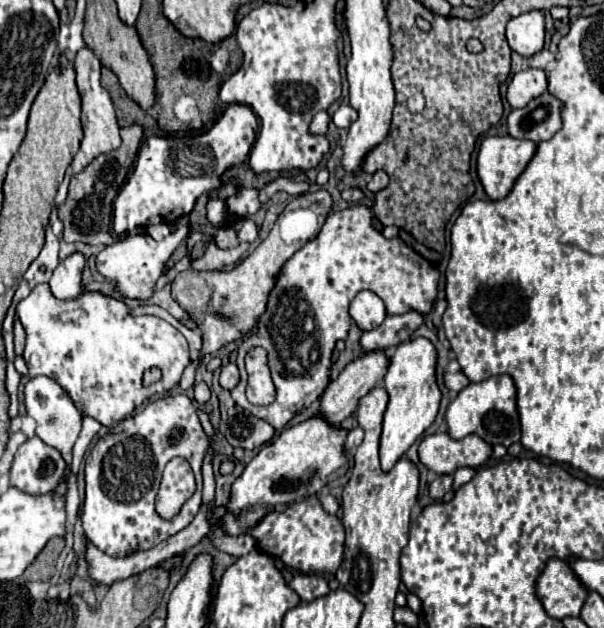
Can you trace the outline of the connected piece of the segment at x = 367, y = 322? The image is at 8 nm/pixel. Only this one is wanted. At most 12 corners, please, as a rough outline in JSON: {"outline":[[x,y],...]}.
{"outline":[[361,291],[349,315],[361,331],[377,329],[387,313],[373,291]]}

